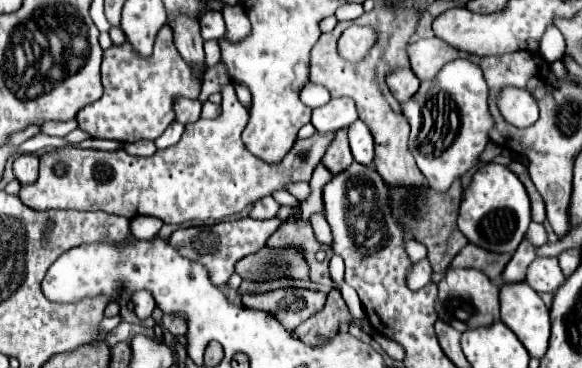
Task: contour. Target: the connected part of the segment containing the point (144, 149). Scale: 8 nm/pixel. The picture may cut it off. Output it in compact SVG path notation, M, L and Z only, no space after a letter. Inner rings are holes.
M137 140L137 142L133 142L133 144L125 144L123 148L125 148L129 154L135 154L135 156L151 156L151 154L157 150L151 140Z

